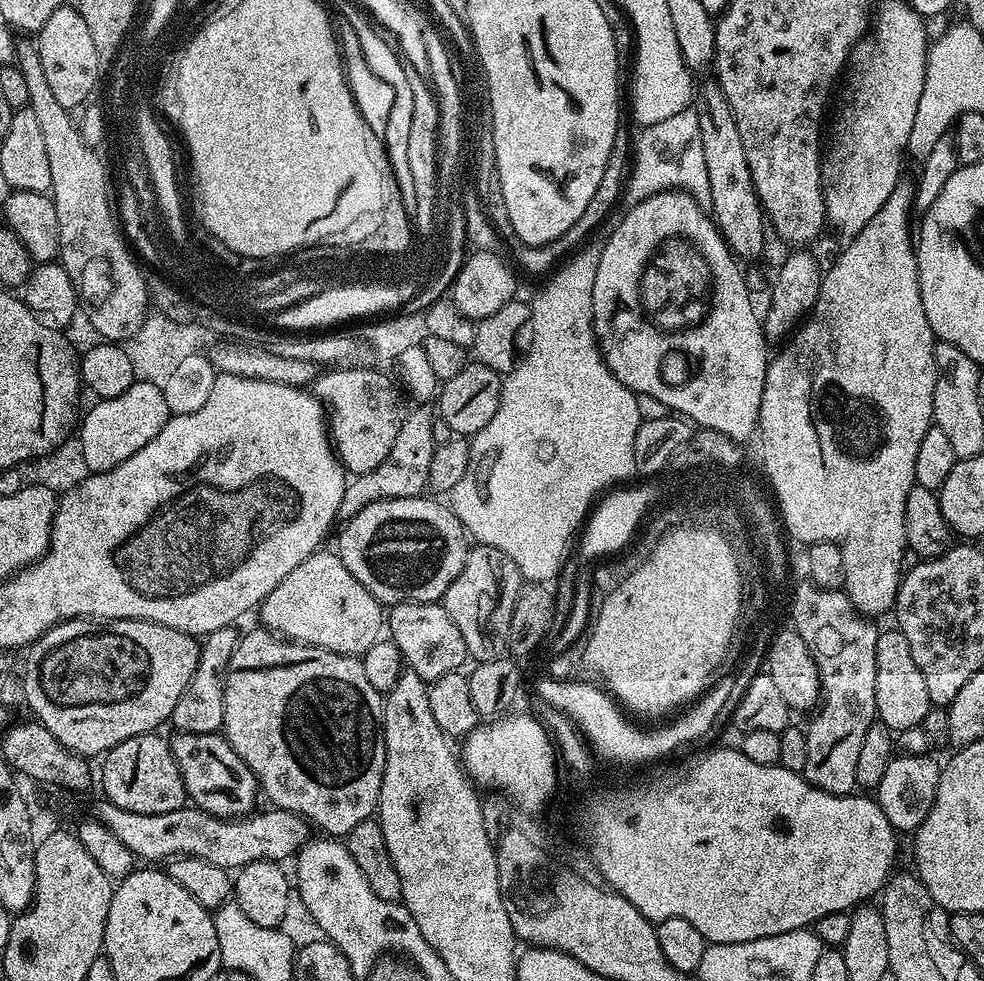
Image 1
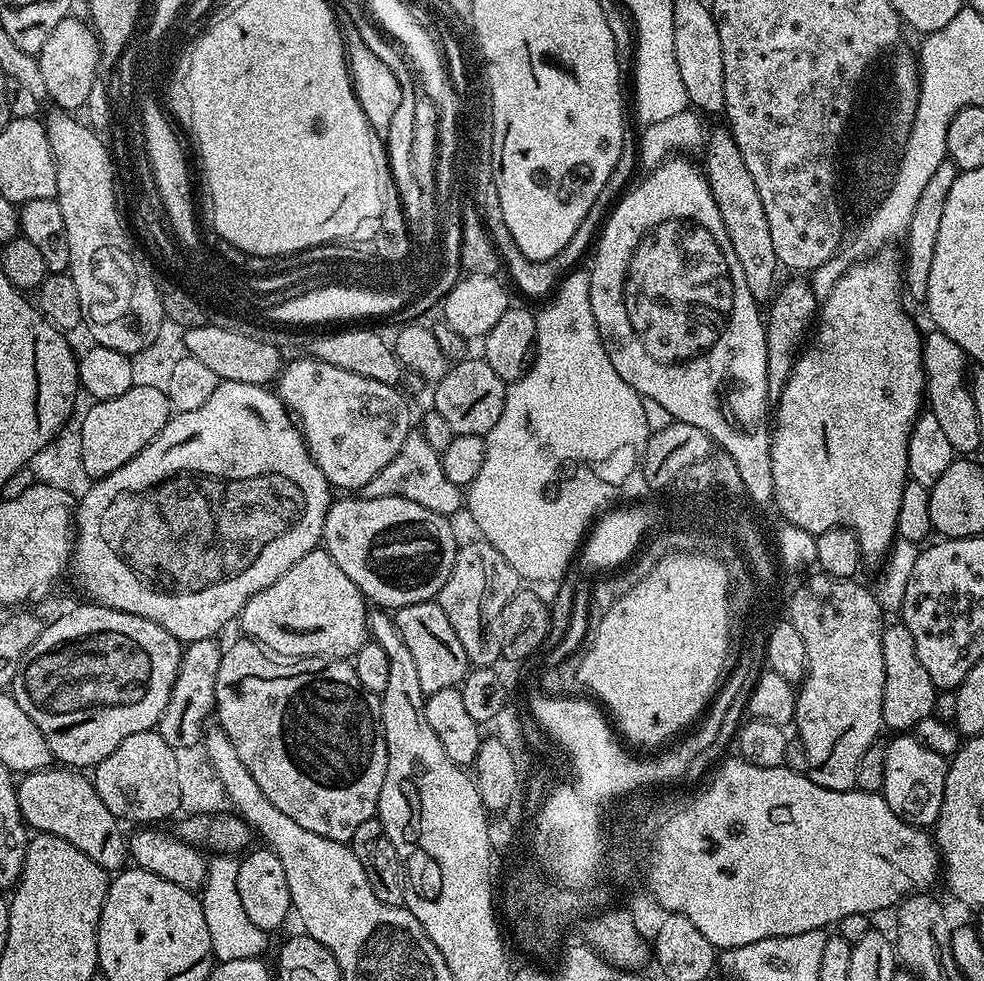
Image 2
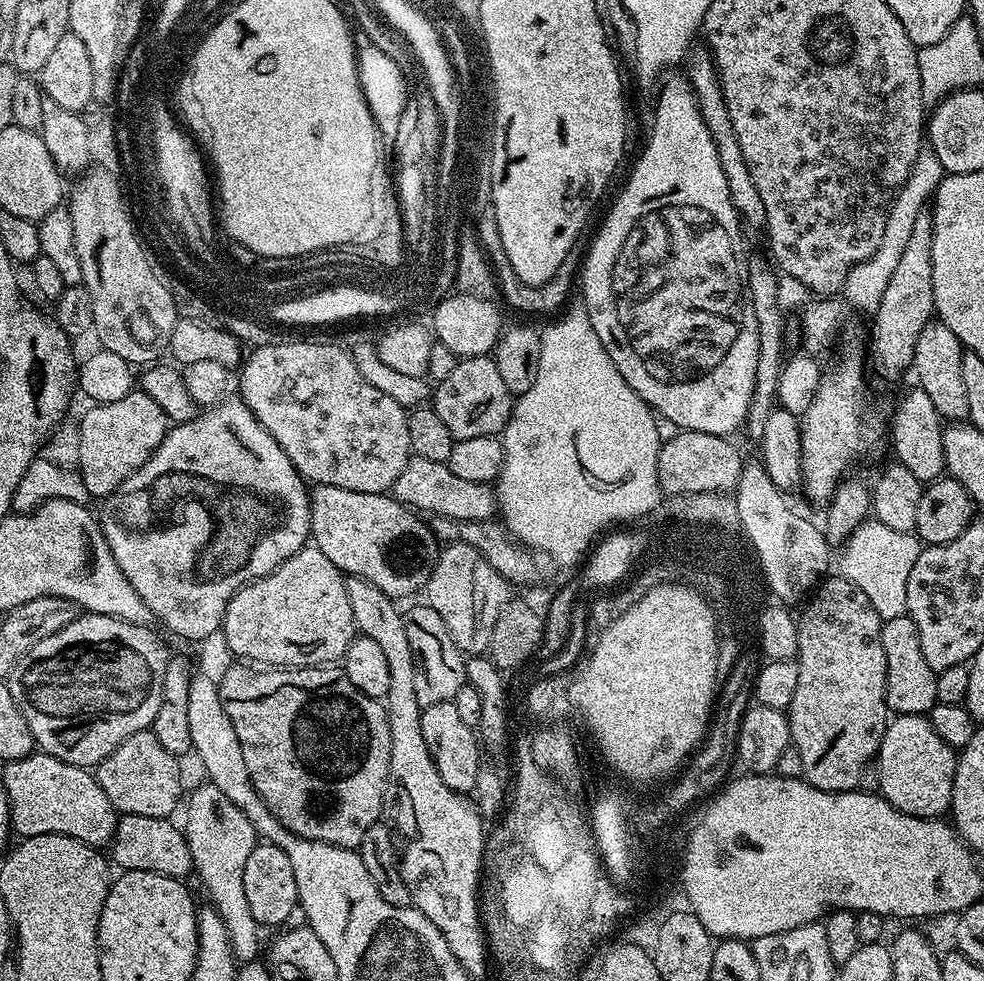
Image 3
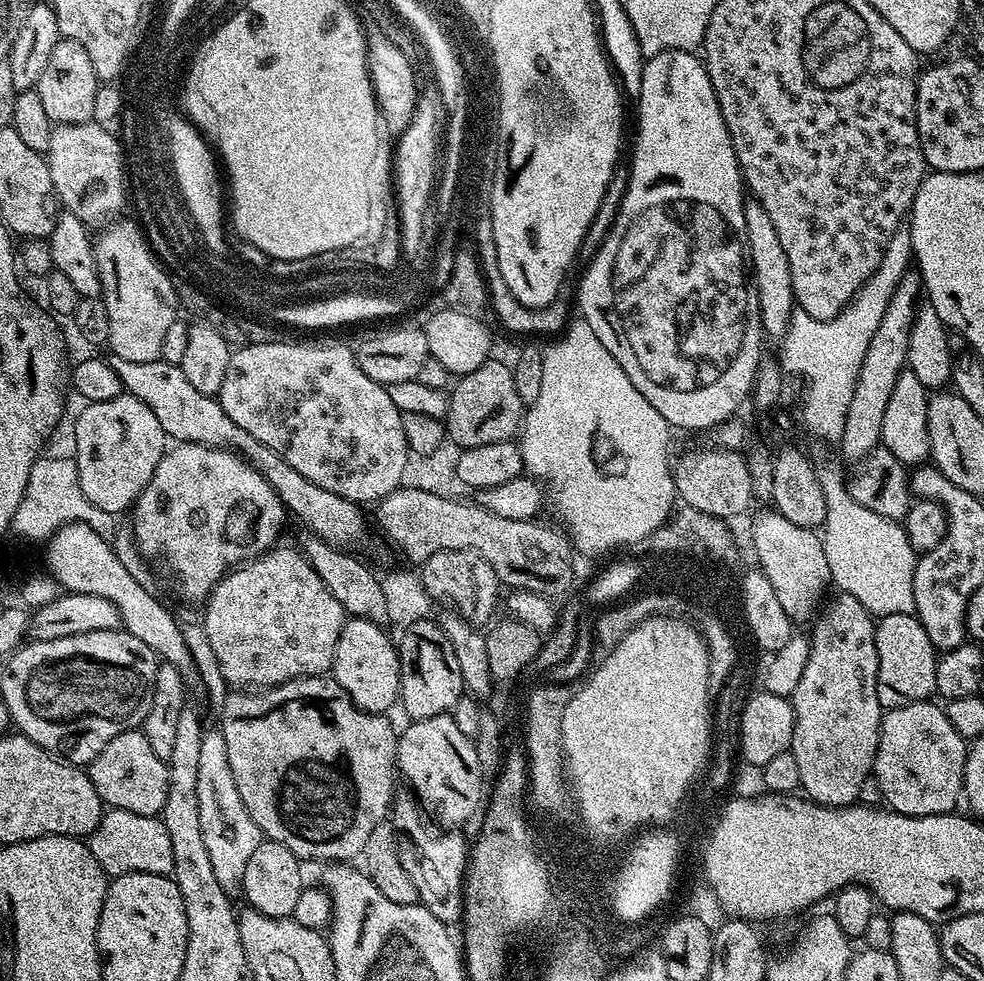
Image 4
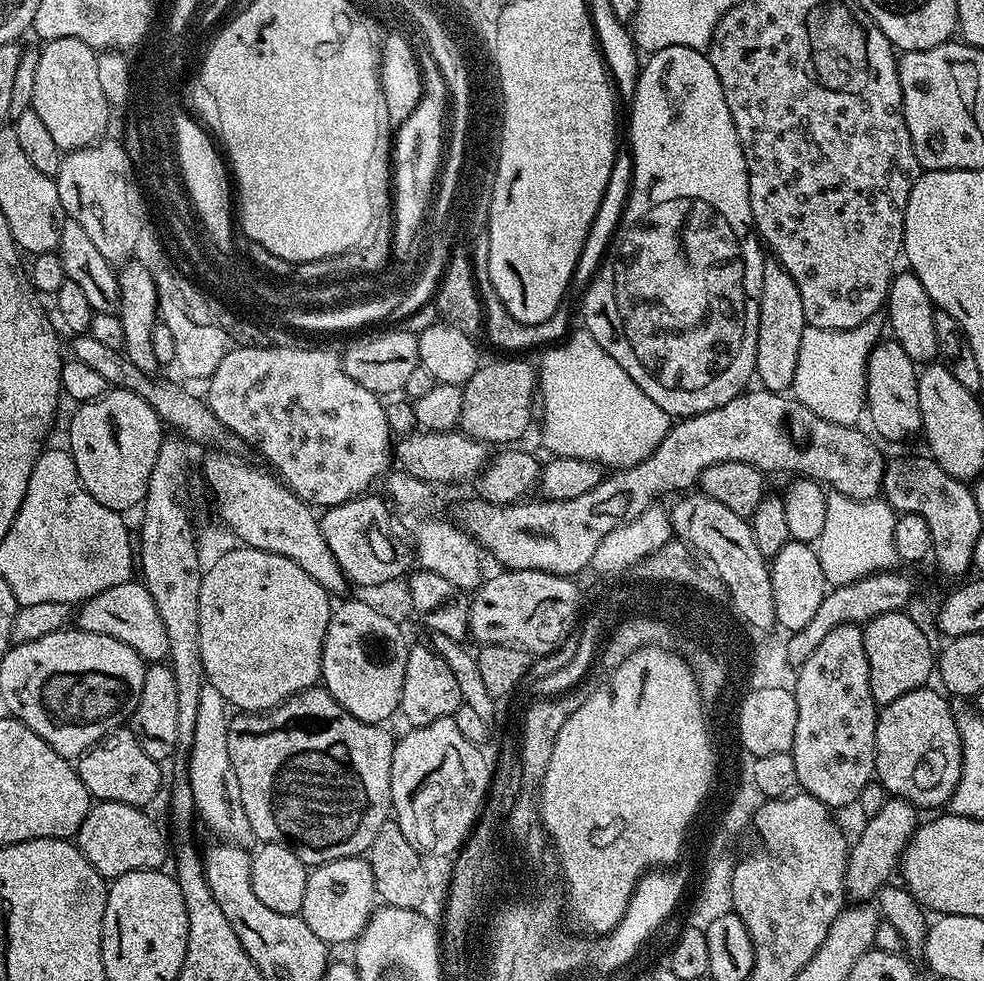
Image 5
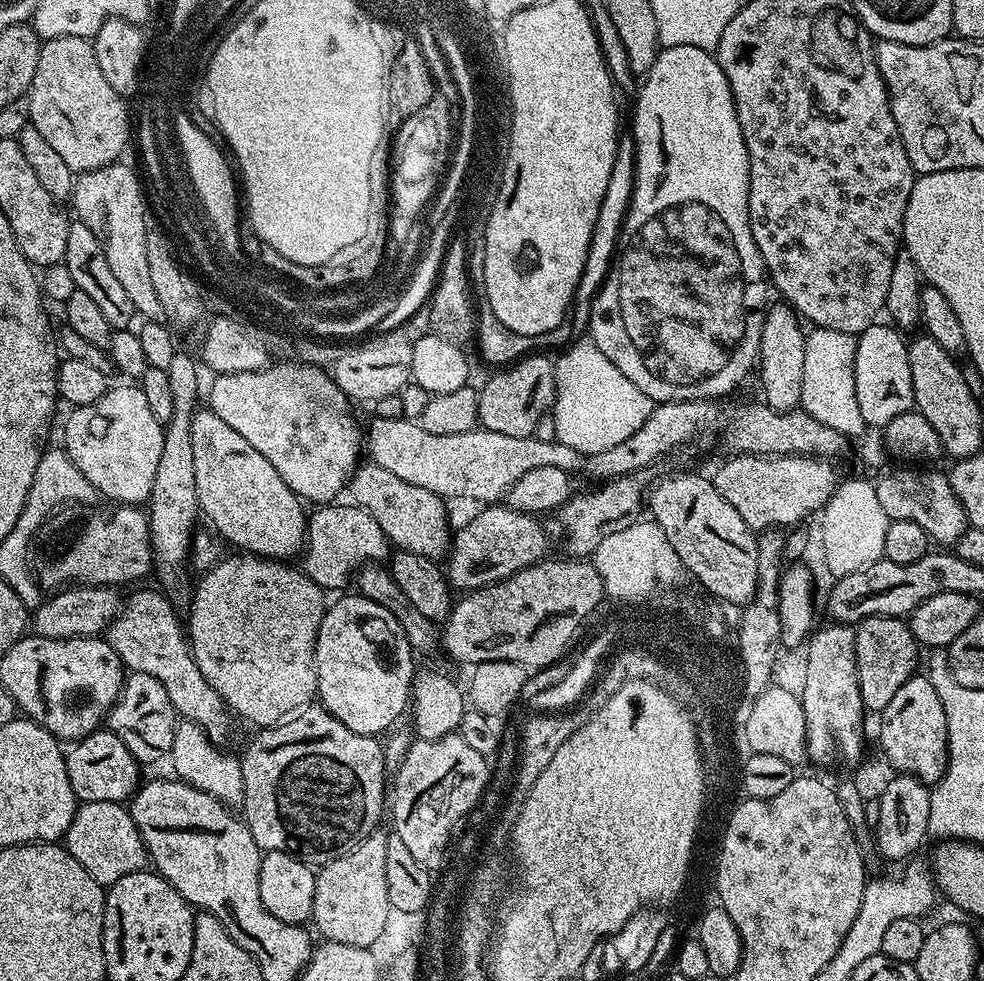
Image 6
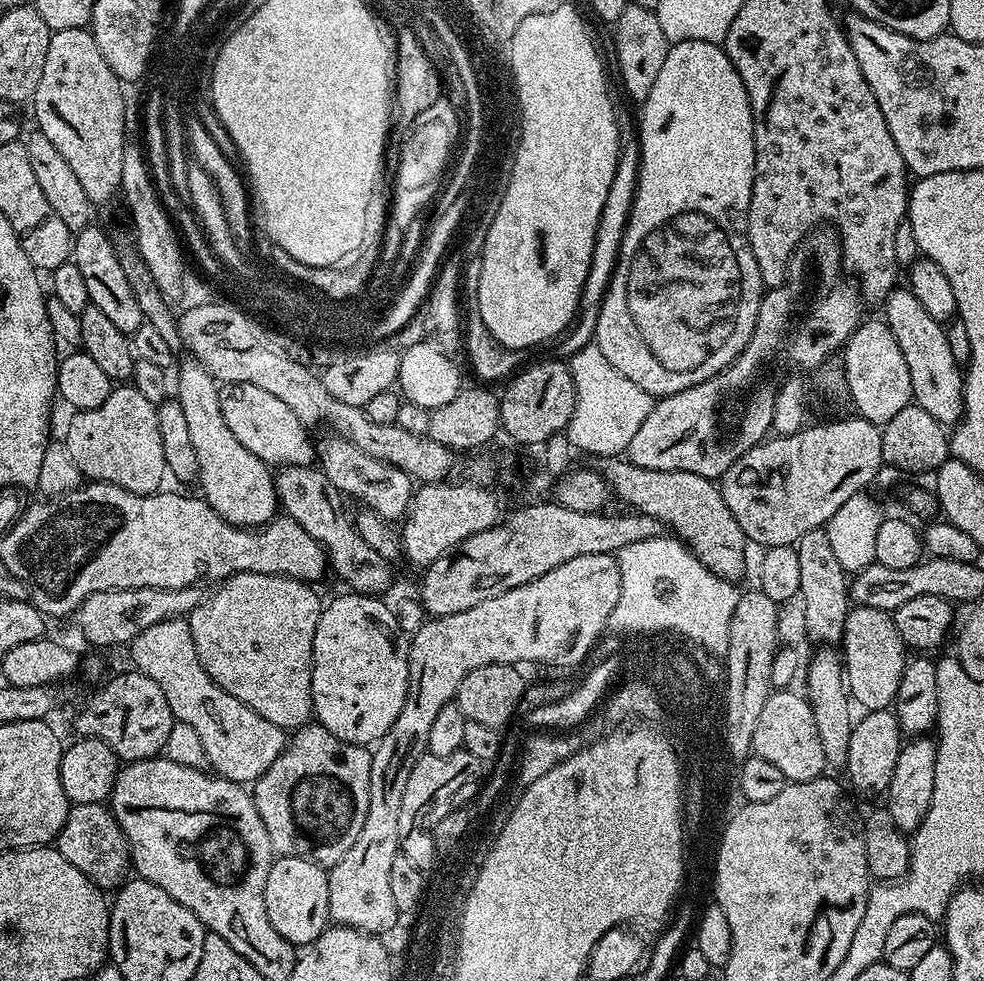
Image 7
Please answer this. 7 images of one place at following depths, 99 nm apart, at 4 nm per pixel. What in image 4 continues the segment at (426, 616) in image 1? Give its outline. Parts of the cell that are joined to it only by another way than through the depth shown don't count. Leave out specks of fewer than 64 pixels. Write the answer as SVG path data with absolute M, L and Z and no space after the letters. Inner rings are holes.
M425 618L405 627L398 636L400 653L400 699L409 721L451 713L454 702L465 695L462 672L449 638L435 619Z

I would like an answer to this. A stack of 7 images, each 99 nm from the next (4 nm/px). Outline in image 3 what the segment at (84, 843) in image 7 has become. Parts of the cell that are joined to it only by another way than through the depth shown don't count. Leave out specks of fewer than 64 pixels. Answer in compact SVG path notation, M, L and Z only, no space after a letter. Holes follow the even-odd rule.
M121 815L117 819L110 845L111 863L125 872L142 870L163 876L187 877L187 872L193 871L190 846L186 842L181 825L171 824L172 822L162 816Z

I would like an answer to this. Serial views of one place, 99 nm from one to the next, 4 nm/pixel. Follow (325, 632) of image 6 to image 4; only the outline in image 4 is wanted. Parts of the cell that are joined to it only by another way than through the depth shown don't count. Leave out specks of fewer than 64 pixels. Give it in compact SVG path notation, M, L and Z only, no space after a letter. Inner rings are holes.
M359 618L345 619L342 634L338 638L338 646L334 650L330 675L332 679L350 694L350 698L362 710L367 712L387 713L391 704L395 705L400 699L400 653L397 645L383 632L381 625L375 620L362 620Z

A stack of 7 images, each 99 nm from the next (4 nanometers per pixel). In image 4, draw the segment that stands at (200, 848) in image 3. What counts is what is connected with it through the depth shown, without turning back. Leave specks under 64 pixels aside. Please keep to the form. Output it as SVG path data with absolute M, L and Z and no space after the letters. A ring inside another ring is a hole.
M212 726L205 731L202 738L202 751L198 761L198 819L202 822L202 842L206 842L206 851L210 854L210 863L214 866L214 878L218 878L222 890L232 894L243 885L246 874L246 862L258 850L262 833L250 818L246 806L242 806L242 798L238 794L238 786L234 786L234 774L230 774L230 762L226 758L226 742L222 738L219 727Z

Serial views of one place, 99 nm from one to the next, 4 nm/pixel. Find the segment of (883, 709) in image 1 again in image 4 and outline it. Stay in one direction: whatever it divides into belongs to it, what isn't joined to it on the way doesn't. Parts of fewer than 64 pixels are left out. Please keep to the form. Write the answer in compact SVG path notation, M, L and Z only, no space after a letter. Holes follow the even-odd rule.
M890 614L889 616L881 616L876 620L876 649L878 650L878 702L881 709L897 708L898 706L910 706L914 702L922 702L929 699L935 693L935 670L938 659L938 650L930 642L930 637L926 634L926 630L922 626L922 622L915 614Z

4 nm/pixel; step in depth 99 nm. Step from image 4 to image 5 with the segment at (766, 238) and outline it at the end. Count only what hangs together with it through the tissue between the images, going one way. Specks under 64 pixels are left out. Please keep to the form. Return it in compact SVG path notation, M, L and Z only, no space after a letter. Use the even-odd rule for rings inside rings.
M765 259L762 270L762 294L760 295L760 313L758 314L758 342L756 343L755 379L760 379L759 387L766 392L787 393L794 382L794 372L798 366L798 345L802 342L802 334L806 325L802 314L802 294L798 294L798 286L794 278L784 269L779 260Z

